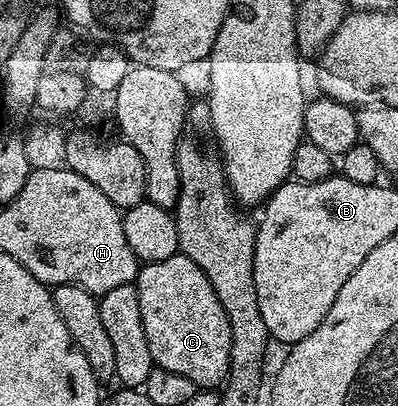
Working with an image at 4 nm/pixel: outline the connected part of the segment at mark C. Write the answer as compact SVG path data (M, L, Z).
M176 253L162 262L146 262L137 271L135 285L139 292L139 312L143 316L143 332L147 332L147 348L151 348L151 360L158 370L187 376L198 388L217 388L229 373L231 356L231 324L227 324L227 312L211 288L211 280L199 272L186 254Z

